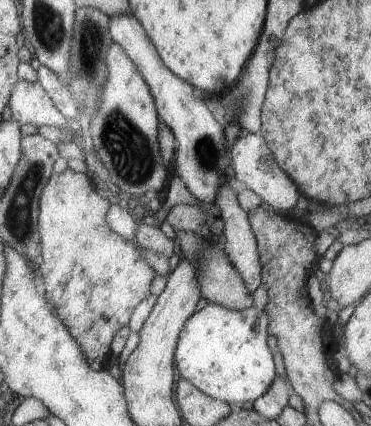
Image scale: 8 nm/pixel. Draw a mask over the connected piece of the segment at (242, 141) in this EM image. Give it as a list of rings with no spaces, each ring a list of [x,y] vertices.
[[[246,134],[245,137],[238,138],[230,149],[229,161],[233,177],[256,192],[267,207],[276,211],[288,211],[300,201],[297,185],[276,165],[272,152],[260,134]]]

